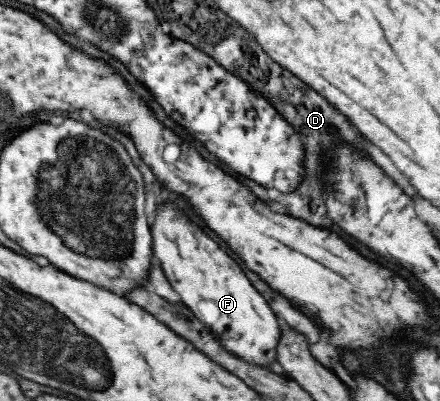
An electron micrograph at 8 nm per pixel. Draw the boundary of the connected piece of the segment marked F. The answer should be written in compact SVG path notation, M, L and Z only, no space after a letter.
M158 205L154 213L154 224L150 230L153 257L161 267L171 288L202 325L205 325L217 342L228 352L246 363L266 367L275 360L275 347L281 335L276 316L270 310L262 295L248 282L244 273L218 244L206 236L198 226L192 224L182 213L170 205Z

